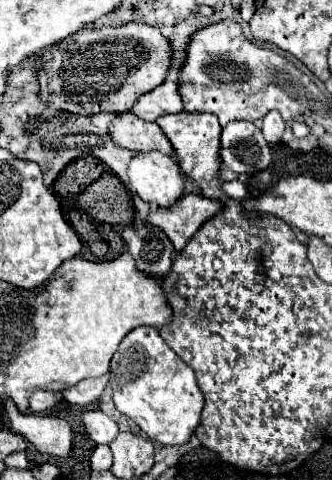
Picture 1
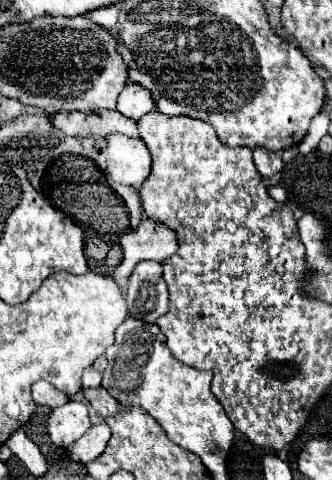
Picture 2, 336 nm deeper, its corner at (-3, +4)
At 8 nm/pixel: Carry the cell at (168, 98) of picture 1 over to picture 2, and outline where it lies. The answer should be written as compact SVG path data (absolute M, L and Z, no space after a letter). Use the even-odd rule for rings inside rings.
M127 83L125 89L119 93L117 111L133 121L139 121L145 113L153 109L155 109L155 103L151 101L151 95L147 93L147 89L143 89L141 85Z

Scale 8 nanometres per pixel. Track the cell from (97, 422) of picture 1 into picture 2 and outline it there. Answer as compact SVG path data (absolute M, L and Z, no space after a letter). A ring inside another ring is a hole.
M69 401L63 407L55 407L47 417L47 433L57 447L69 447L89 427L91 421L87 405L79 401Z

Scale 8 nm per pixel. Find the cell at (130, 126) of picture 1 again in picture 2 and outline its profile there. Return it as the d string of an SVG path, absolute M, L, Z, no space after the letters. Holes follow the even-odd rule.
M99 109L91 113L83 111L69 111L69 113L55 113L51 115L53 127L63 131L65 135L109 135L109 133L123 133L129 137L139 137L137 123L123 117L119 111Z

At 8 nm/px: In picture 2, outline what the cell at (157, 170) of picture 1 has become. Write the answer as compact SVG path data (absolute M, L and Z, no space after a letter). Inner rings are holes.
M111 133L107 135L107 173L111 175L113 181L125 183L131 187L139 187L147 173L151 173L151 155L147 153L147 145L143 145L141 139L131 139L121 133Z

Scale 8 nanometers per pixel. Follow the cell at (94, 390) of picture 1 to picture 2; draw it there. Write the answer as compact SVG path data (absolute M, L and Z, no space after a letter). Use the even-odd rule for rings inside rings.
M87 367L83 371L83 387L99 387L101 385L101 373L93 367Z

